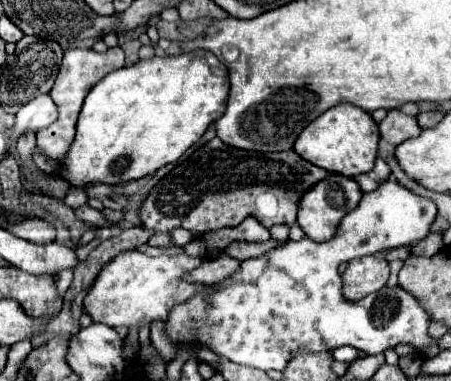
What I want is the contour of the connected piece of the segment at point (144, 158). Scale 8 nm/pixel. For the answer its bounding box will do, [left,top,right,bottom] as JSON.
[60,49,228,185]

